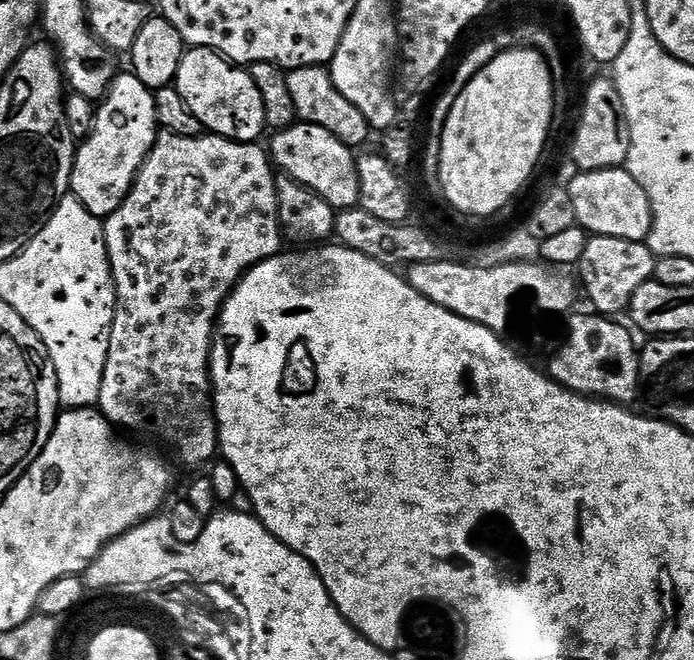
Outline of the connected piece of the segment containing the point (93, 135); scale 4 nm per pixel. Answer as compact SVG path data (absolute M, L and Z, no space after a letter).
M121 71L99 101L92 118L92 130L79 141L72 163L71 195L76 197L90 214L107 218L118 210L126 198L144 159L156 145L156 98L131 71Z

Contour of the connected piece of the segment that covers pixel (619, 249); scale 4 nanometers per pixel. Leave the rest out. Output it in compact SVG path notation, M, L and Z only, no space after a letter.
M589 235L578 265L579 283L582 292L588 295L595 311L607 318L616 318L627 309L632 292L642 282L653 279L656 275L657 256L648 249L647 243L630 241L626 238Z

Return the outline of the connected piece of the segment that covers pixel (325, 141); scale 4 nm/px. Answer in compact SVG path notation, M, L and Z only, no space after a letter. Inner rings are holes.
M297 122L289 128L281 128L275 133L270 147L270 159L283 175L294 178L302 186L318 194L331 208L343 210L355 208L360 203L360 176L357 174L353 149L334 138L330 130Z

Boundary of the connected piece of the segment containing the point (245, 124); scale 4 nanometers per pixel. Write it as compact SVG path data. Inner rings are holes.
M189 47L178 66L174 86L182 94L182 102L190 106L190 114L198 118L201 129L211 135L250 144L259 141L259 136L266 132L262 94L254 86L251 71L225 60L220 53Z

